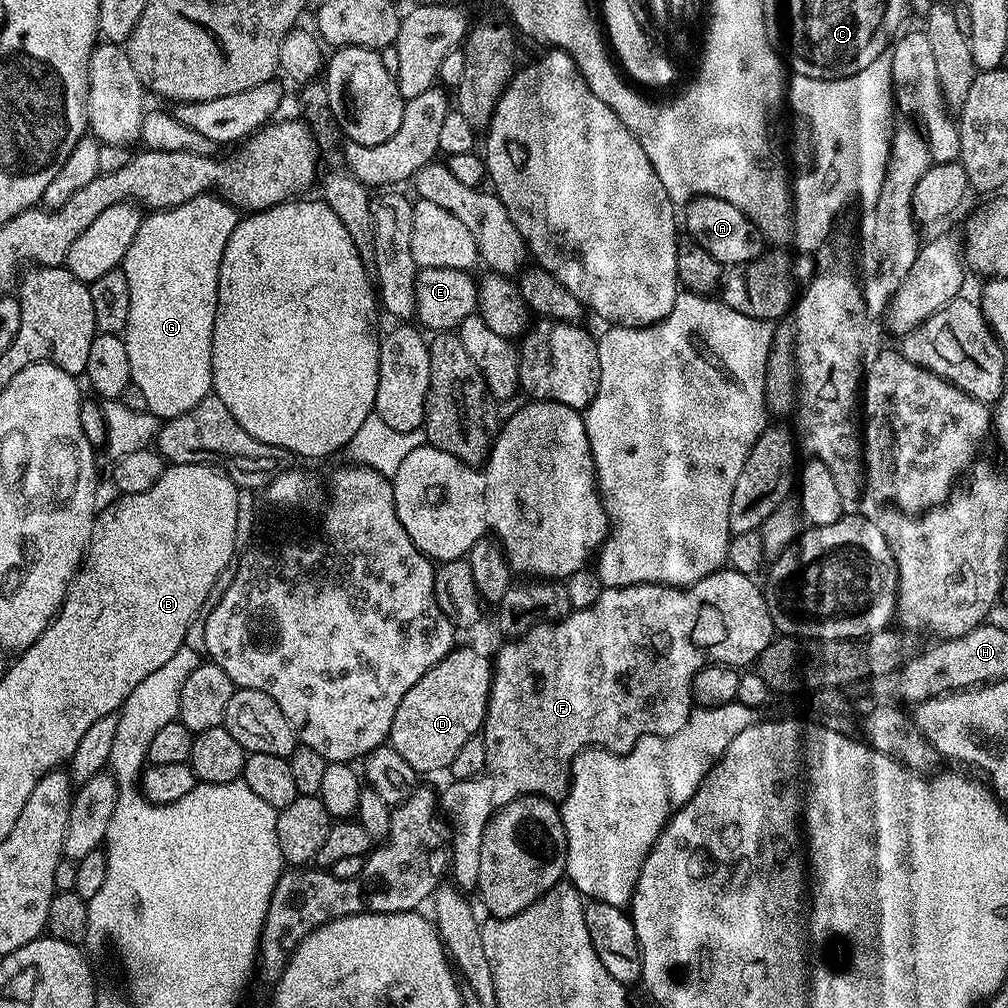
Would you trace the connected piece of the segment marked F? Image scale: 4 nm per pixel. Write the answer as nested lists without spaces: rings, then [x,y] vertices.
[[[727,566],[718,572],[711,572],[706,578],[682,588],[673,588],[671,584],[631,584],[621,588],[605,588],[603,594],[589,608],[577,608],[562,620],[551,624],[545,622],[528,629],[523,636],[508,645],[494,656],[492,689],[488,699],[488,713],[484,719],[482,735],[486,746],[484,770],[473,780],[452,780],[449,788],[439,793],[438,808],[448,819],[448,828],[452,831],[452,876],[455,887],[460,890],[476,888],[478,882],[478,862],[482,862],[482,838],[495,812],[499,812],[519,796],[542,796],[553,802],[559,801],[568,793],[568,781],[572,770],[572,760],[586,748],[605,748],[608,752],[626,753],[644,736],[673,736],[686,726],[688,716],[693,710],[692,683],[694,674],[708,664],[728,664],[737,670],[752,666],[759,661],[760,655],[770,646],[774,639],[774,625],[770,610],[764,601],[761,585],[755,584],[752,576],[735,572]]]

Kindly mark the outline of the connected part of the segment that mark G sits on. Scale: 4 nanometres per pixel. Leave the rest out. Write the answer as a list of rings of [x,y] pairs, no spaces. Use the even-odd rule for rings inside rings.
[[[201,194],[174,206],[152,210],[141,219],[138,234],[124,255],[123,270],[130,282],[130,318],[123,330],[130,358],[132,384],[142,390],[146,409],[157,420],[173,420],[198,406],[212,392],[212,343],[218,306],[218,274],[222,254],[234,226],[242,219],[237,205],[220,194]]]

